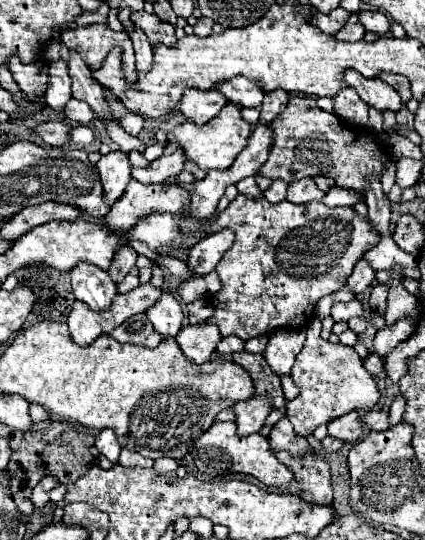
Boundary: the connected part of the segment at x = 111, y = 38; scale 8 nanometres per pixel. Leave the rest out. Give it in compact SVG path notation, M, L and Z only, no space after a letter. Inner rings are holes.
M94 23L88 27L76 27L76 29L62 31L62 43L70 51L76 51L92 71L94 67L102 65L102 59L106 59L110 47L120 45L124 49L122 61L126 67L126 79L134 79L134 73L136 73L134 49L132 49L132 41L126 31L116 33L108 25Z

